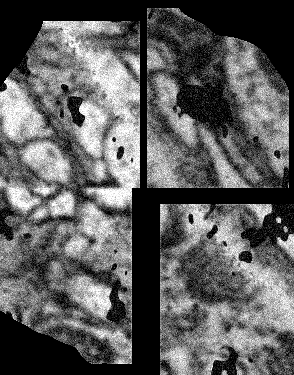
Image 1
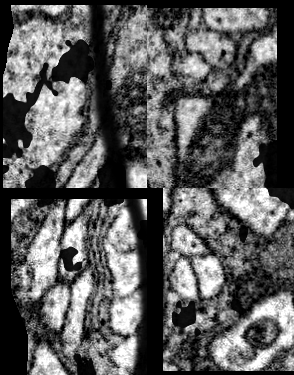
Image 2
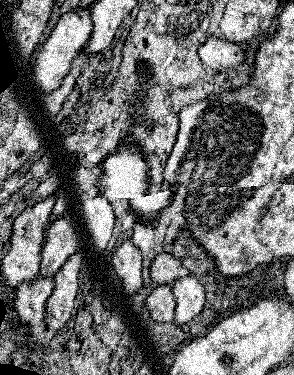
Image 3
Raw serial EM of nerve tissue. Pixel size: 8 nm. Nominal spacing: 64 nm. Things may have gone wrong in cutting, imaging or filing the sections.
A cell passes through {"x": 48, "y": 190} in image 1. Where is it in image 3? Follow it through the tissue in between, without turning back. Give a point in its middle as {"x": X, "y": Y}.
{"x": 161, "y": 303}

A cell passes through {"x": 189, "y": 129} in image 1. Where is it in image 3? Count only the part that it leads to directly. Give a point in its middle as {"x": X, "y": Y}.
{"x": 64, "y": 240}

